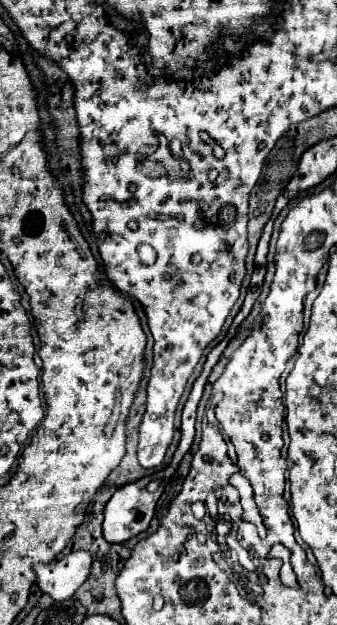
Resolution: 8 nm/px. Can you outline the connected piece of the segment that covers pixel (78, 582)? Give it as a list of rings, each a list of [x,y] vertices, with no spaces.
[[[73,551],[49,565],[37,565],[37,585],[55,601],[69,599],[89,577],[91,561],[89,551]]]

